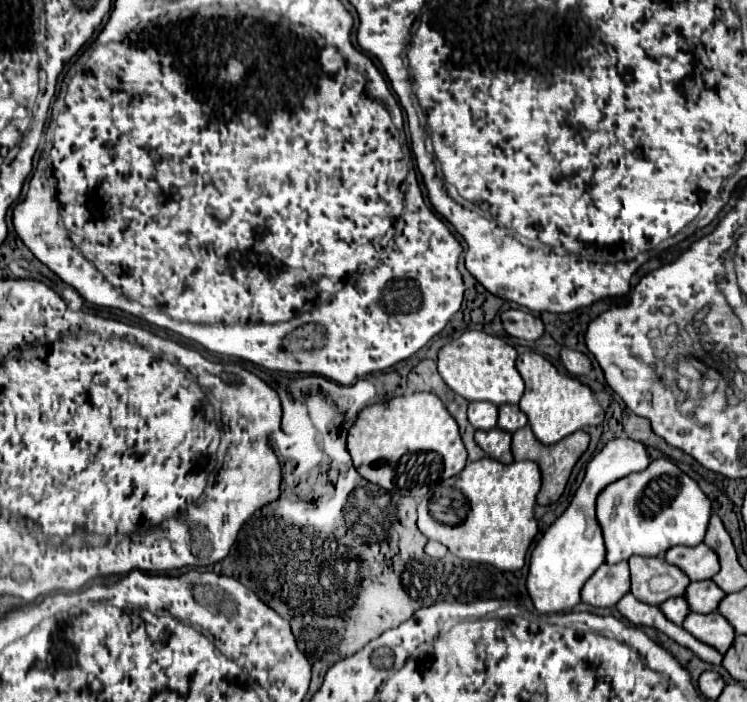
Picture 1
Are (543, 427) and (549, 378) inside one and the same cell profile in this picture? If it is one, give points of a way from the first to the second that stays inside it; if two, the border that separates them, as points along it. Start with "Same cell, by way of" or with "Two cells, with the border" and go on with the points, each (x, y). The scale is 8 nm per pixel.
Same cell, by way of (549, 428), (553, 389)

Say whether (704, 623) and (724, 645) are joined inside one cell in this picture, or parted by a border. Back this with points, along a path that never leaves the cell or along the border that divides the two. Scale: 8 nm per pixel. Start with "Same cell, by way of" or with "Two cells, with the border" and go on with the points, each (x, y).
Same cell, by way of (716, 632)

